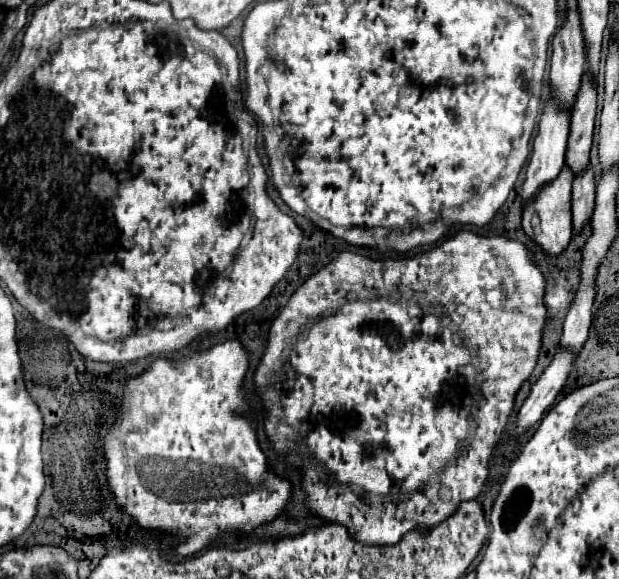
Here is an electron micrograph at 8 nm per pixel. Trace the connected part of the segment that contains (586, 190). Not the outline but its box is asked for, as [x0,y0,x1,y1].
[572,167,594,235]

